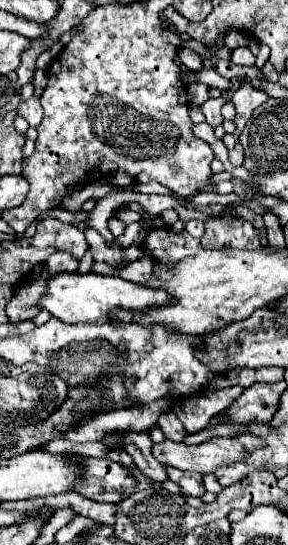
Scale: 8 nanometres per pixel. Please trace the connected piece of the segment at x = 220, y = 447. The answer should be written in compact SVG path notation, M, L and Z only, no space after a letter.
M244 433L238 437L226 437L226 439L224 437L212 437L200 445L186 445L186 443L176 443L176 441L166 439L162 443L152 445L152 453L164 465L174 465L182 471L198 471L198 473L206 475L206 473L214 473L220 467L228 467L236 461L244 461L252 451L264 449L264 447L266 447L266 443L262 437L252 435L252 433Z

